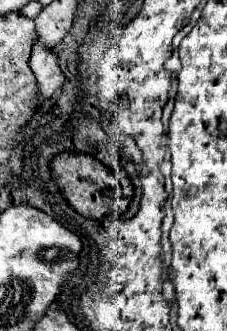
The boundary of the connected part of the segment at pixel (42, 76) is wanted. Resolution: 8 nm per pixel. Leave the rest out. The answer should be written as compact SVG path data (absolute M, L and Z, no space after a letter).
M36 42L34 48L32 48L30 68L32 68L32 72L34 72L36 80L38 80L36 104L50 100L62 88L62 82L64 82L64 74L58 68L56 54L52 54L40 42Z

